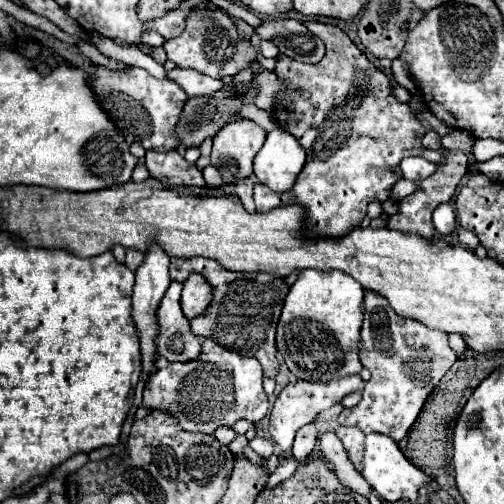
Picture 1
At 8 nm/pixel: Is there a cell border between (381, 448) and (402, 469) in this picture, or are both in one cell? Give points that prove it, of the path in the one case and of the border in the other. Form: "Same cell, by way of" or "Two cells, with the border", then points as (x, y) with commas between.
Same cell, by way of (388, 462)

